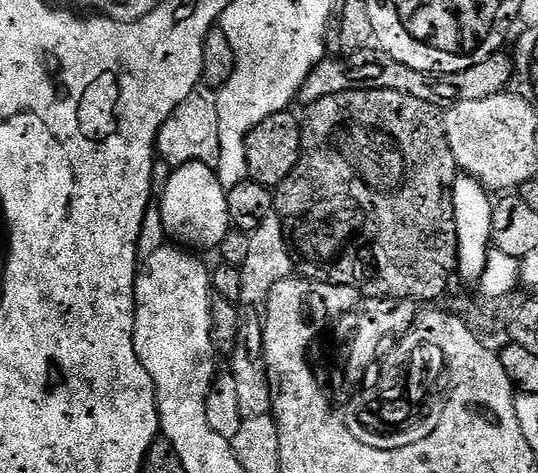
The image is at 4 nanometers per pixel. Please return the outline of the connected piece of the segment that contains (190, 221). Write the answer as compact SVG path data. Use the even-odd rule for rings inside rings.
M201 161L180 164L172 171L165 190L158 197L157 206L161 210L161 222L168 237L187 250L218 249L220 242L233 231L227 189L219 180L218 171Z

